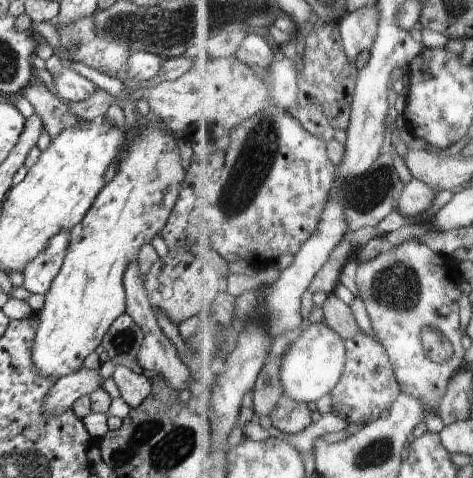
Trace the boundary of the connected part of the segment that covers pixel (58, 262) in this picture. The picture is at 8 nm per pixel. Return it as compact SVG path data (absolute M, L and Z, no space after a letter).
M70 231L59 232L49 245L26 265L24 285L31 293L46 294L54 277L59 273L69 243Z

